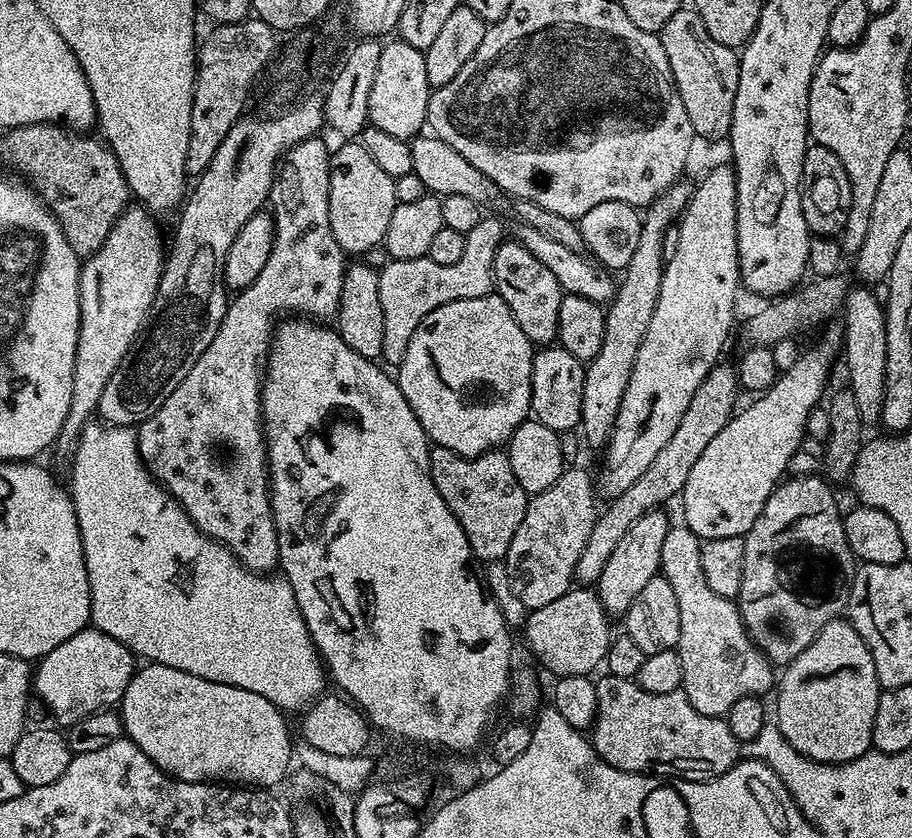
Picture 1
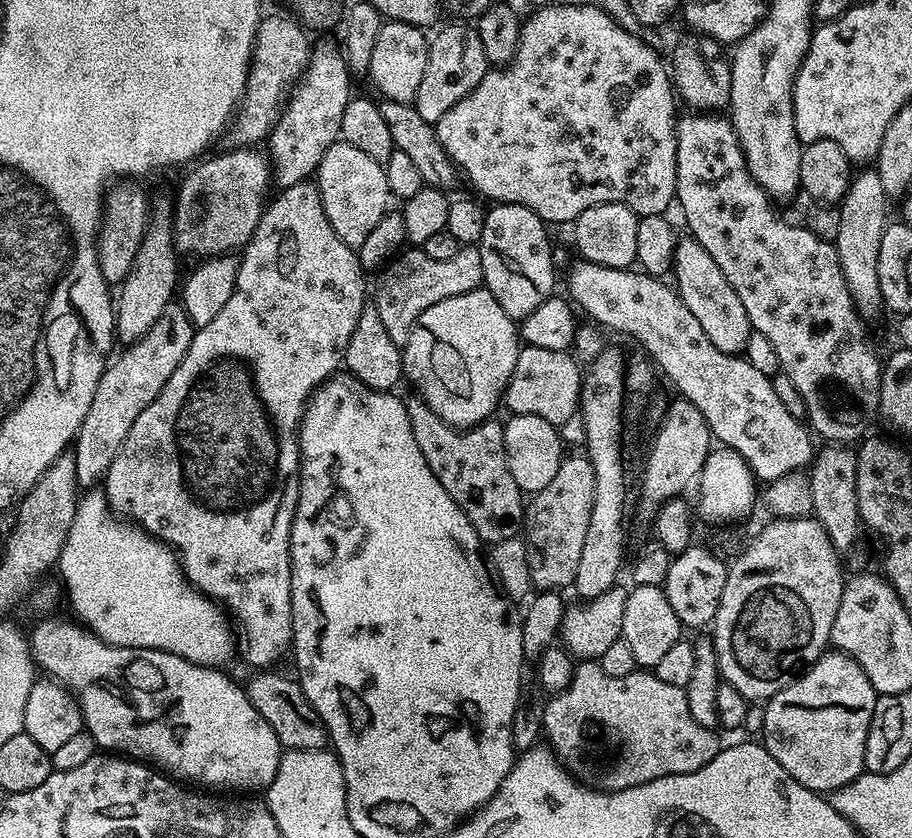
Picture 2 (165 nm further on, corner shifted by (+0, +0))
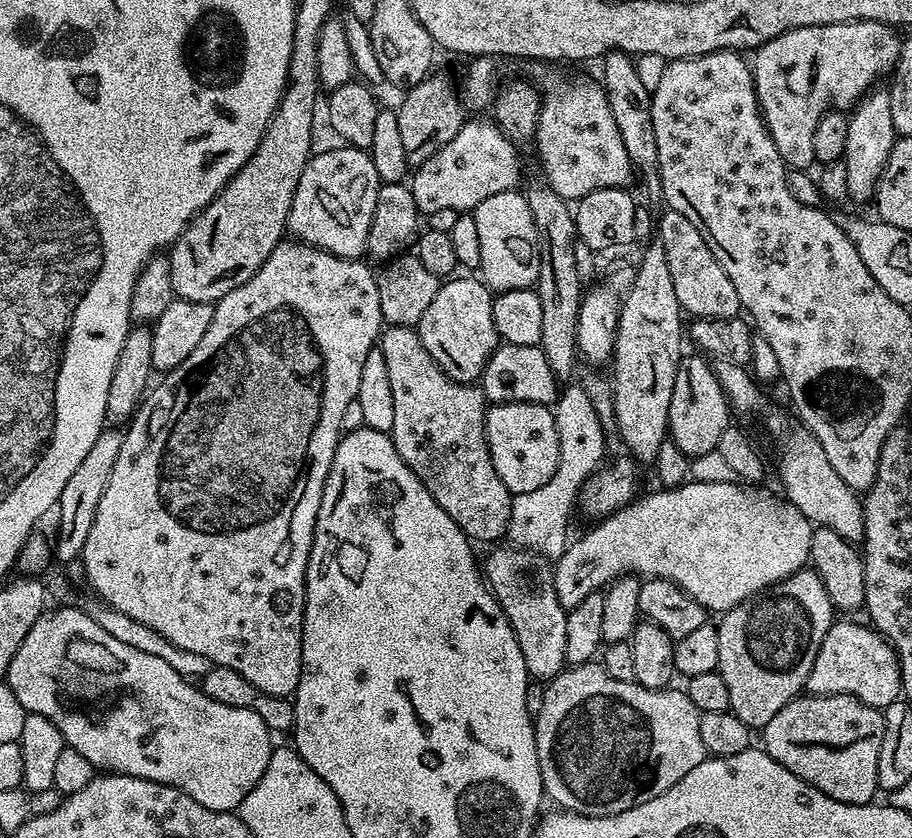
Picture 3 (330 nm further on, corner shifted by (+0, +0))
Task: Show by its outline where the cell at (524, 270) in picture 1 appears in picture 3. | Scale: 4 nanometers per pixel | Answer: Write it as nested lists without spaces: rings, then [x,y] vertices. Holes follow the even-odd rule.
[[[520,190],[494,194],[474,209],[474,215],[482,242],[478,272],[484,283],[496,294],[533,287],[540,273],[540,239],[527,195]]]

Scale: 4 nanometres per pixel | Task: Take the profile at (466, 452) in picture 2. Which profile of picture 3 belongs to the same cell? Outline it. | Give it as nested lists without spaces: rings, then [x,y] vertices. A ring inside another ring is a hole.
[[[393,324],[385,327],[381,331],[378,347],[382,358],[386,358],[386,371],[390,377],[390,391],[392,397],[394,397],[394,426],[390,435],[398,454],[404,459],[406,466],[410,466],[412,473],[420,479],[422,486],[426,486],[426,490],[430,490],[434,502],[438,502],[438,506],[442,506],[442,510],[446,510],[446,514],[450,514],[450,518],[454,518],[454,522],[468,535],[469,541],[496,540],[499,536],[503,537],[507,533],[508,523],[510,522],[510,506],[512,505],[513,495],[502,482],[502,478],[498,478],[498,470],[494,470],[494,462],[490,458],[488,439],[484,429],[484,414],[486,411],[484,389],[476,384],[459,384],[447,376],[438,366],[438,362],[434,362],[434,358],[430,358],[426,346],[422,346],[422,338],[415,327],[406,324]]]

